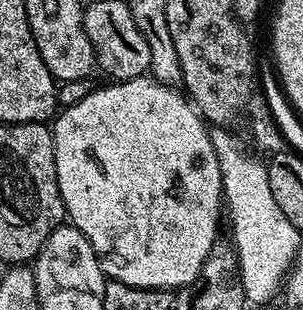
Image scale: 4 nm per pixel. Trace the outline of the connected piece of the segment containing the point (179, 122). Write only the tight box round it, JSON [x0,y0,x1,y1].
[51,76,225,291]

